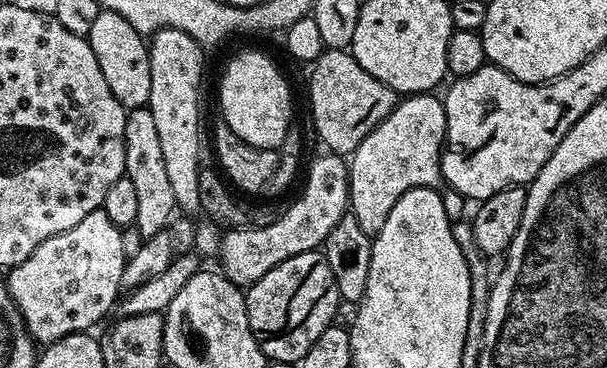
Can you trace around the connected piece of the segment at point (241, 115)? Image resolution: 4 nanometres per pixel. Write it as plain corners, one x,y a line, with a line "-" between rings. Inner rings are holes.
242,51
227,65
218,87
218,103
222,106
221,122
226,123
240,141
248,141
248,145
256,145
256,149
281,148
284,137
292,129
290,114
294,103
290,100
290,87
281,69
258,51

